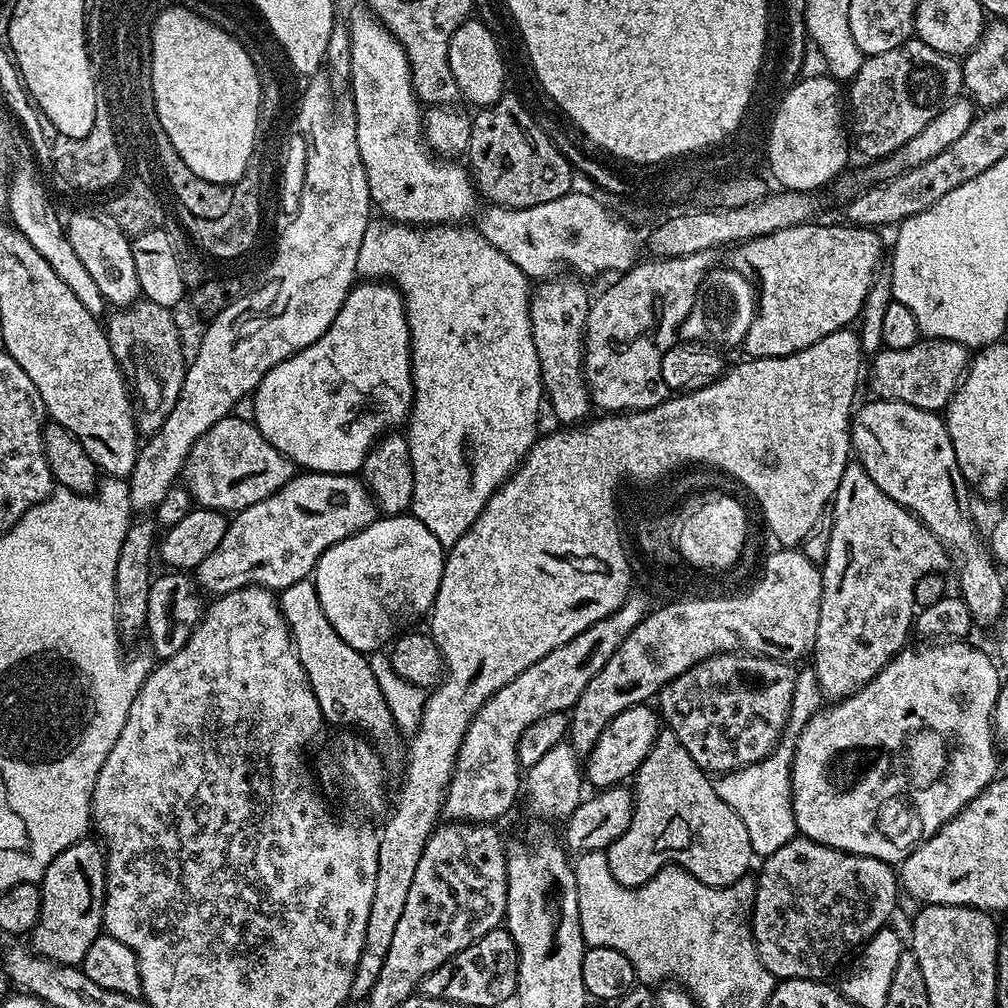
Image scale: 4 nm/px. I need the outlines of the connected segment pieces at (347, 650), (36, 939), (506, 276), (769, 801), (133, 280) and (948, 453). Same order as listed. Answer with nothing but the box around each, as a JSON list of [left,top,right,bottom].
[[278,579,398,745],[30,838,105,965],[356,218,545,546],[715,666,824,858],[66,212,141,308],[850,398,1006,629]]

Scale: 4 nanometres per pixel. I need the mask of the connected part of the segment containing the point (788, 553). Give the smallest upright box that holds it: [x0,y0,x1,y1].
[566,546,824,757]

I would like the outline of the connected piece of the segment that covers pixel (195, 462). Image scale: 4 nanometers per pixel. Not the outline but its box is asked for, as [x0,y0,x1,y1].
[182,414,294,514]

